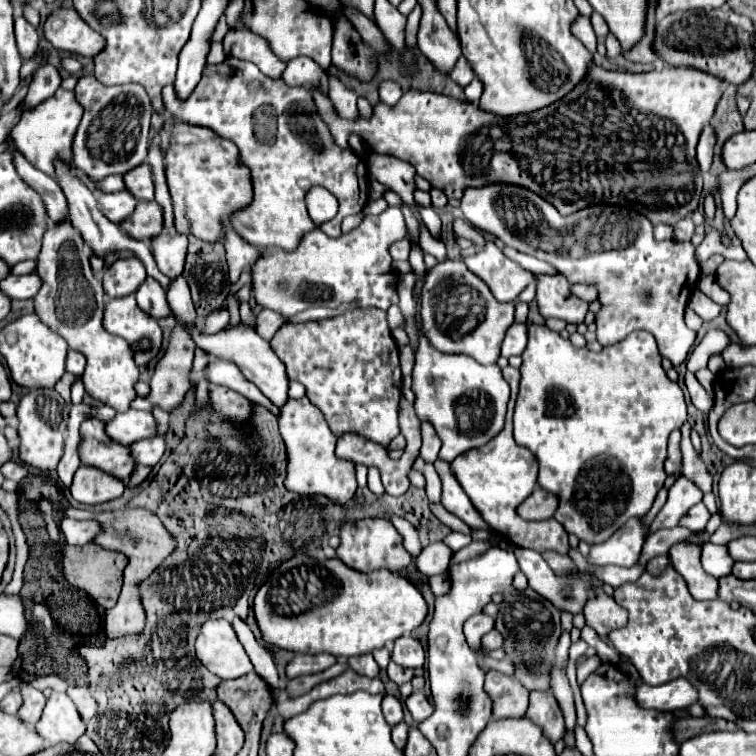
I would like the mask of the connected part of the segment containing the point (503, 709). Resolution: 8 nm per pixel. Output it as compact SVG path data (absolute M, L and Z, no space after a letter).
M489 669L485 677L485 689L493 699L495 719L509 719L509 717L525 715L529 691L515 677L507 677L495 669Z

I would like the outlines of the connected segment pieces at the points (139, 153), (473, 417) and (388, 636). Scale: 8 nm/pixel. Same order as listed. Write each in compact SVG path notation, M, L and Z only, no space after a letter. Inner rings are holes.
M81 75L75 85L75 97L81 101L85 113L73 139L73 163L89 181L99 183L107 175L123 175L141 165L149 151L149 121L153 107L149 95L141 85L105 87L93 75Z
M421 301L417 307L417 328L419 331L419 349L415 353L413 369L413 393L415 393L415 411L423 421L433 423L439 439L441 451L439 459L451 463L457 455L487 445L495 435L501 433L505 423L505 409L509 401L509 385L501 375L497 365L481 365L469 355L447 355L433 349L427 339L421 335Z
M297 555L289 561L283 561L271 573L255 597L253 611L261 637L269 647L309 655L329 653L335 657L353 657L381 649L387 641L395 641L397 637L417 629L427 615L427 603L413 583L389 573L387 569L361 573L357 569L349 569L337 557L319 561L307 555Z

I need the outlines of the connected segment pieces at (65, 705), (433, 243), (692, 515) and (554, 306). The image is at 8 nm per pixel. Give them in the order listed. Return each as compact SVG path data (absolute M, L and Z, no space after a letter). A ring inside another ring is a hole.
M51 693L35 731L47 741L47 745L75 743L85 733L85 723L65 693Z
M419 219L419 223L421 223L421 243L419 243L421 249L423 249L425 253L433 255L437 261L445 261L445 259L447 259L447 247L445 247L445 243L433 239L421 219Z
M697 503L693 505L693 509L689 509L689 513L679 521L681 527L687 527L691 531L703 531L707 521L709 521L711 513L707 511L707 507L703 503Z
M537 275L537 305L545 319L557 317L575 325L583 323L587 313L587 303L569 291L563 275Z

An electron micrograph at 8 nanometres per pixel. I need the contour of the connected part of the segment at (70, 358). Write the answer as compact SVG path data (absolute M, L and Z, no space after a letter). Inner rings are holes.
M69 351L67 353L67 373L81 377L85 371L85 357L81 357L81 353L77 351Z

